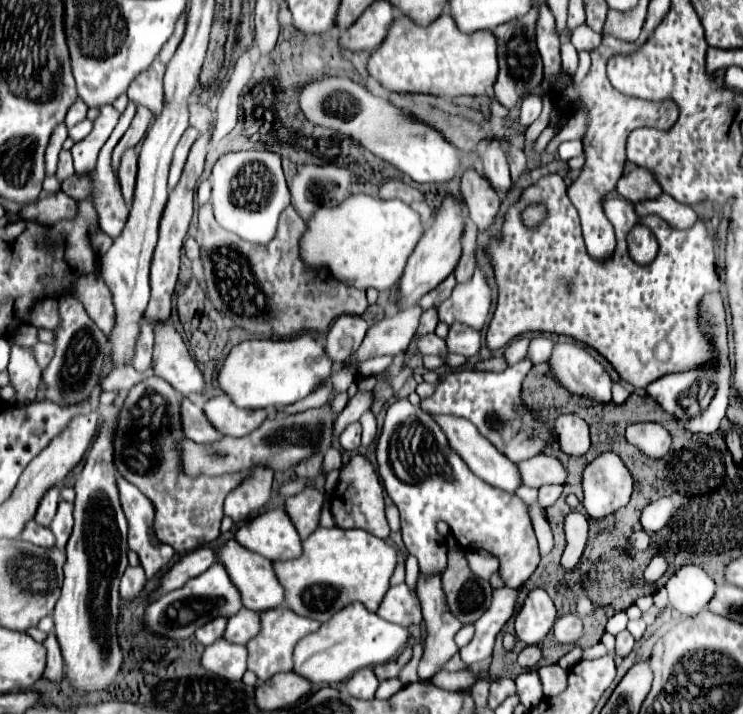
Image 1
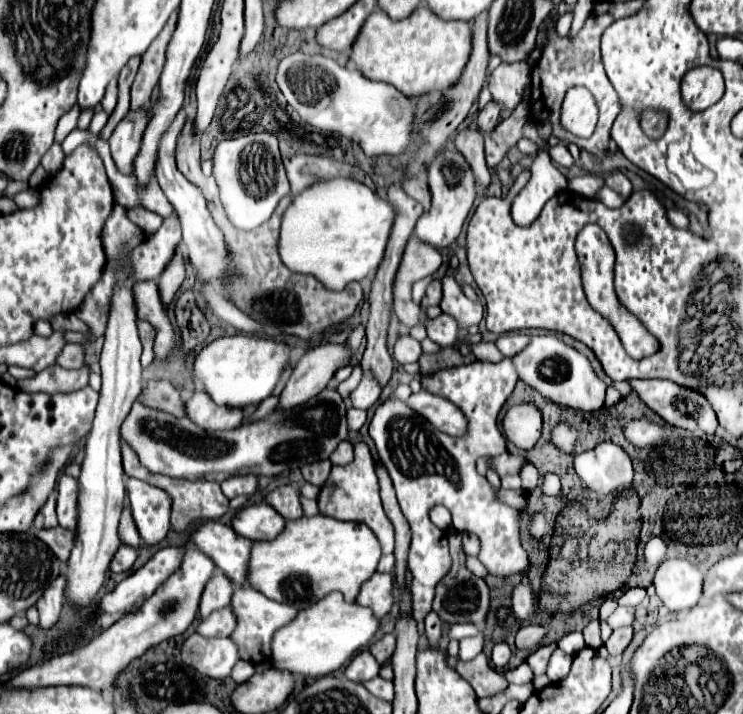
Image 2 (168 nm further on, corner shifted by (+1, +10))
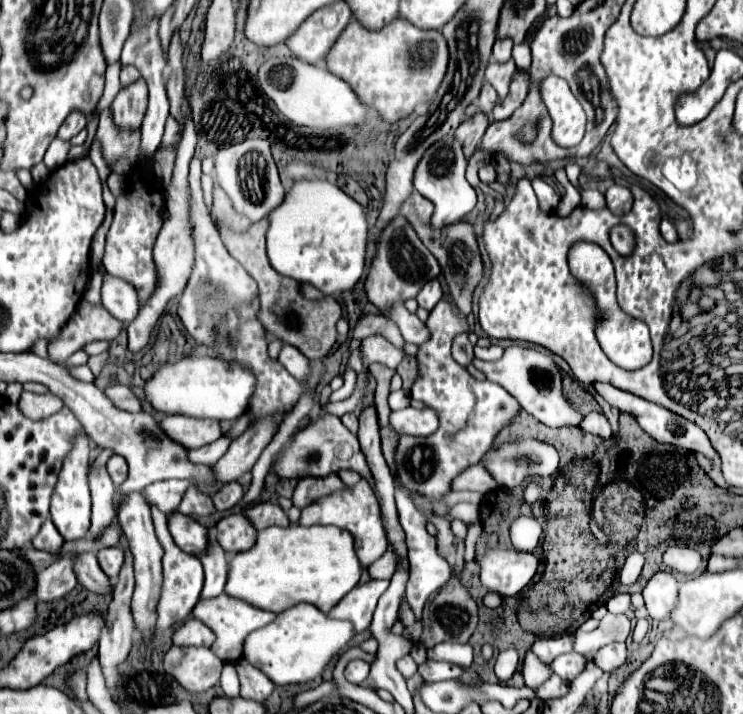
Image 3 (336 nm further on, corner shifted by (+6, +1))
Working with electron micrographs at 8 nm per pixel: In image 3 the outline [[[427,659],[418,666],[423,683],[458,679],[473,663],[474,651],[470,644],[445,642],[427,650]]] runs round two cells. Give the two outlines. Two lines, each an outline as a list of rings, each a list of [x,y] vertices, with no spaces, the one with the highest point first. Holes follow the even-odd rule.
[[[445,642],[436,644],[434,648],[427,650],[427,659],[447,661],[467,670],[473,663],[474,651],[468,643]]]
[[[426,660],[418,666],[418,673],[423,678],[423,683],[458,679],[464,673],[464,668],[455,666],[447,661]]]

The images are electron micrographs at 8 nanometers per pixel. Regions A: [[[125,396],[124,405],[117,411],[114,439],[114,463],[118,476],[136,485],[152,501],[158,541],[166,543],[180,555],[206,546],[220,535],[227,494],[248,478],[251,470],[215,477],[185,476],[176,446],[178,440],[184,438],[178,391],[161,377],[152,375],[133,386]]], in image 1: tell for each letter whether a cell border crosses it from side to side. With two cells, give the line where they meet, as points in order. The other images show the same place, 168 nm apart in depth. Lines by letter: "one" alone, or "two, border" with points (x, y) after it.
A: one

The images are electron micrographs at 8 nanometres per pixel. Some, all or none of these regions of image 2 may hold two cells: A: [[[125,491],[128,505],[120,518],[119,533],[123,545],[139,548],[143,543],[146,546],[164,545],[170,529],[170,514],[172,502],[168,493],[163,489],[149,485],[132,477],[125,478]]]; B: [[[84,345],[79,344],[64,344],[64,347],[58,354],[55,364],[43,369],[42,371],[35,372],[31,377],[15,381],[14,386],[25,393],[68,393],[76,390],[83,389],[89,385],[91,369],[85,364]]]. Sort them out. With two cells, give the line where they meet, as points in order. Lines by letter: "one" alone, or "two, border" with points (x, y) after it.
A: two, border (128, 505), (136, 532), (142, 542)
B: two, border (55, 364), (57, 363), (69, 369), (78, 368), (84, 364)

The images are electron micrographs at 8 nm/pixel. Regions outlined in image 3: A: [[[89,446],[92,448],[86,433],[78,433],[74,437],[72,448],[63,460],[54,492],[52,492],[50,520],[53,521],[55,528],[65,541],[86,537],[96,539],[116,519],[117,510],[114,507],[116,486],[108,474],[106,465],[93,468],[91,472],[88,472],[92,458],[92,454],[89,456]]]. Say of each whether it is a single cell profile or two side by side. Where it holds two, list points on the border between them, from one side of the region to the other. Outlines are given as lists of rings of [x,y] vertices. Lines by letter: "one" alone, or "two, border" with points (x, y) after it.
A: two, border (88, 472), (87, 485), (91, 500), (88, 536)

